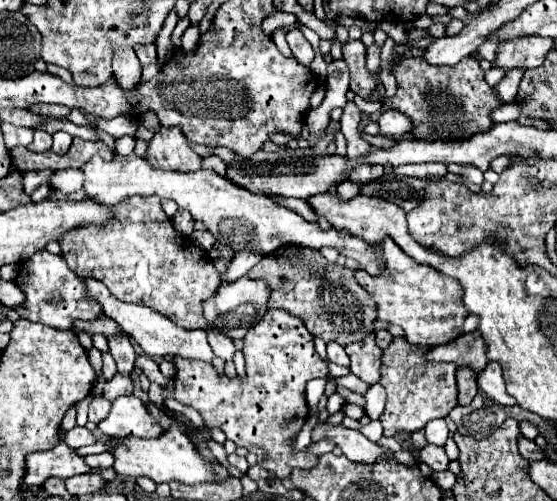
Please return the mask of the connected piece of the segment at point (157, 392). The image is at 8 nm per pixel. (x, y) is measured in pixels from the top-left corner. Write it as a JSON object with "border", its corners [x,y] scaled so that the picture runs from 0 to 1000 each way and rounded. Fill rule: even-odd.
{"border":[[[271,764],[268,772],[268,796],[275,800],[275,806],[284,814],[289,816],[294,824],[300,824],[303,818],[294,806],[294,788],[293,778],[282,764]]]}

